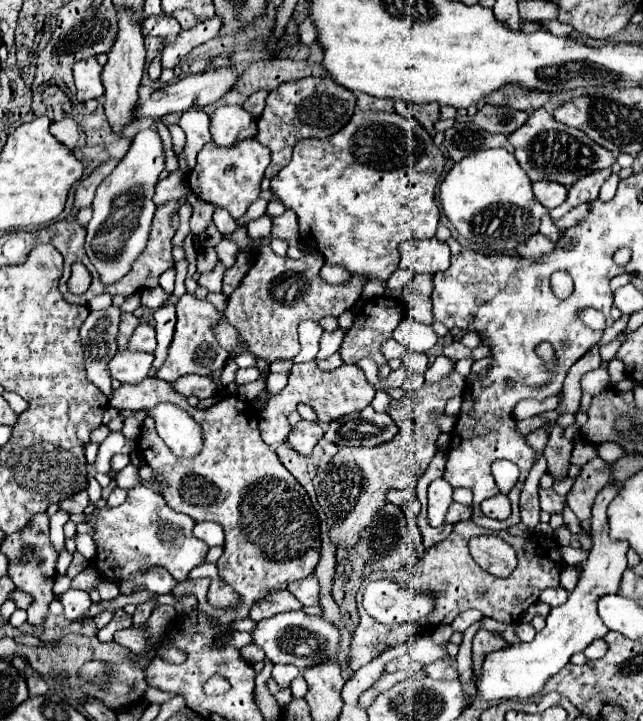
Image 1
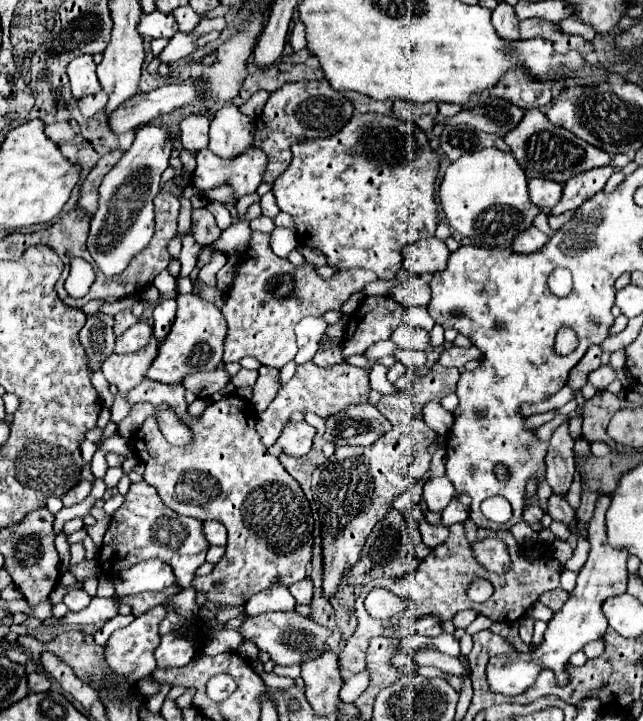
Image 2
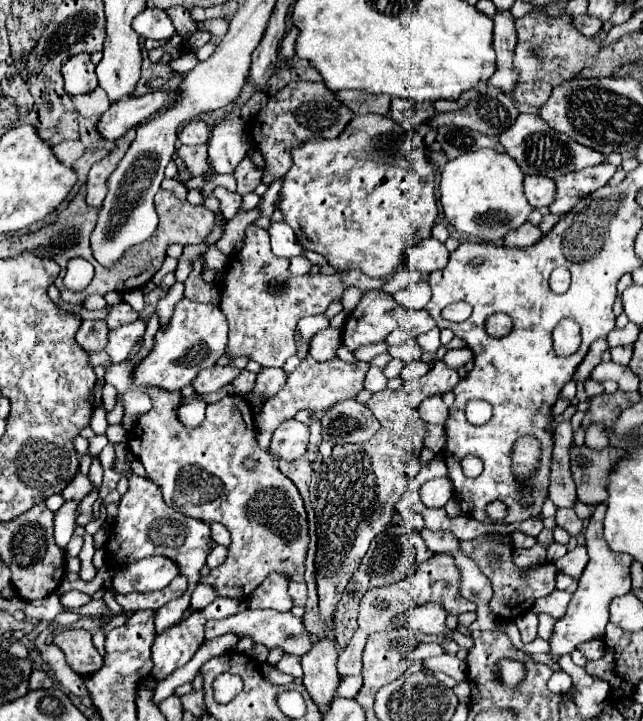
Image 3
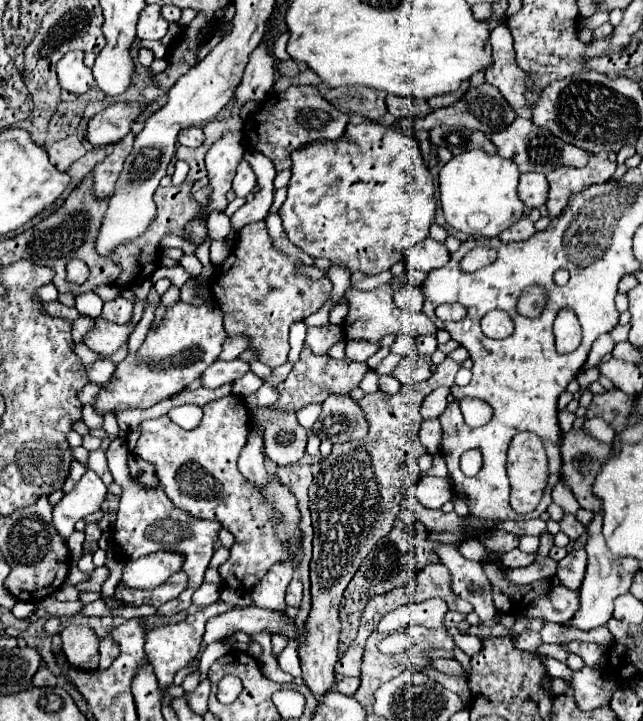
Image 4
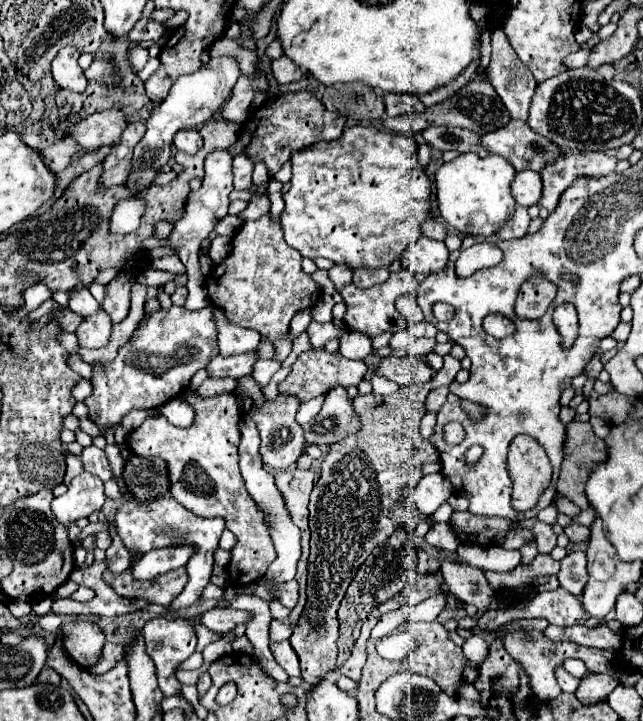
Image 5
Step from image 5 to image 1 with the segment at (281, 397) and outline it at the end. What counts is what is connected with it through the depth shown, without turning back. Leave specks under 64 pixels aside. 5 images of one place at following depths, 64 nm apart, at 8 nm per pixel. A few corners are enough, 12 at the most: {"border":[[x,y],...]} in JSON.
{"border":[[300,420],[286,442],[302,456],[310,456],[324,430]]}

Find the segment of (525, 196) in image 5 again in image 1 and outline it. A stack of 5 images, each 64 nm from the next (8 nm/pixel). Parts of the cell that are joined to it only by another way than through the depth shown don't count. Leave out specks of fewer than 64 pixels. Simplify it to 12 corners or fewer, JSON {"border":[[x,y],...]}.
{"border":[[548,180],[532,182],[536,200],[548,210],[560,206],[568,188]]}

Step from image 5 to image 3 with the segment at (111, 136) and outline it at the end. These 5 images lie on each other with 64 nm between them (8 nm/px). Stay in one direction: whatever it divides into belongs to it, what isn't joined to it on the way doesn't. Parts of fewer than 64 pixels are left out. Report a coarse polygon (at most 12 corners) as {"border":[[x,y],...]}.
{"border":[[152,92],[112,104],[98,120],[104,140],[122,138],[174,102]]}

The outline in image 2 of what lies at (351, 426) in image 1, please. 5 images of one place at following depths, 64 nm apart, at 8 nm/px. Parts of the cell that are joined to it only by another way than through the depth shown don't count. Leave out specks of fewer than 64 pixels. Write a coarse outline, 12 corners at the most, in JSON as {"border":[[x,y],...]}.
{"border":[[372,404],[326,420],[336,446],[370,446],[388,430]]}

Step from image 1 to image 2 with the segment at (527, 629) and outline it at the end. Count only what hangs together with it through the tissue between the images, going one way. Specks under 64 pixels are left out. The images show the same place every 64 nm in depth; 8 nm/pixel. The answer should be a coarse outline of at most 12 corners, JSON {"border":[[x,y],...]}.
{"border":[[534,619],[519,620],[519,635],[530,644],[534,633]]}

